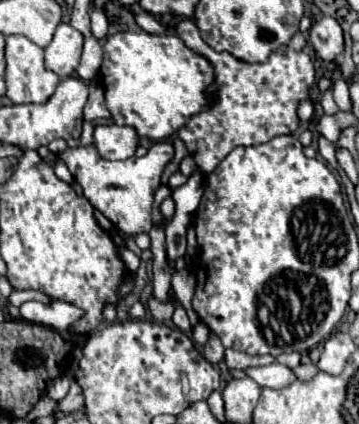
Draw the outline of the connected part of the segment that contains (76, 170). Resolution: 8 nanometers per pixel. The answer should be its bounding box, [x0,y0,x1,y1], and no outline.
[56,142,174,236]

